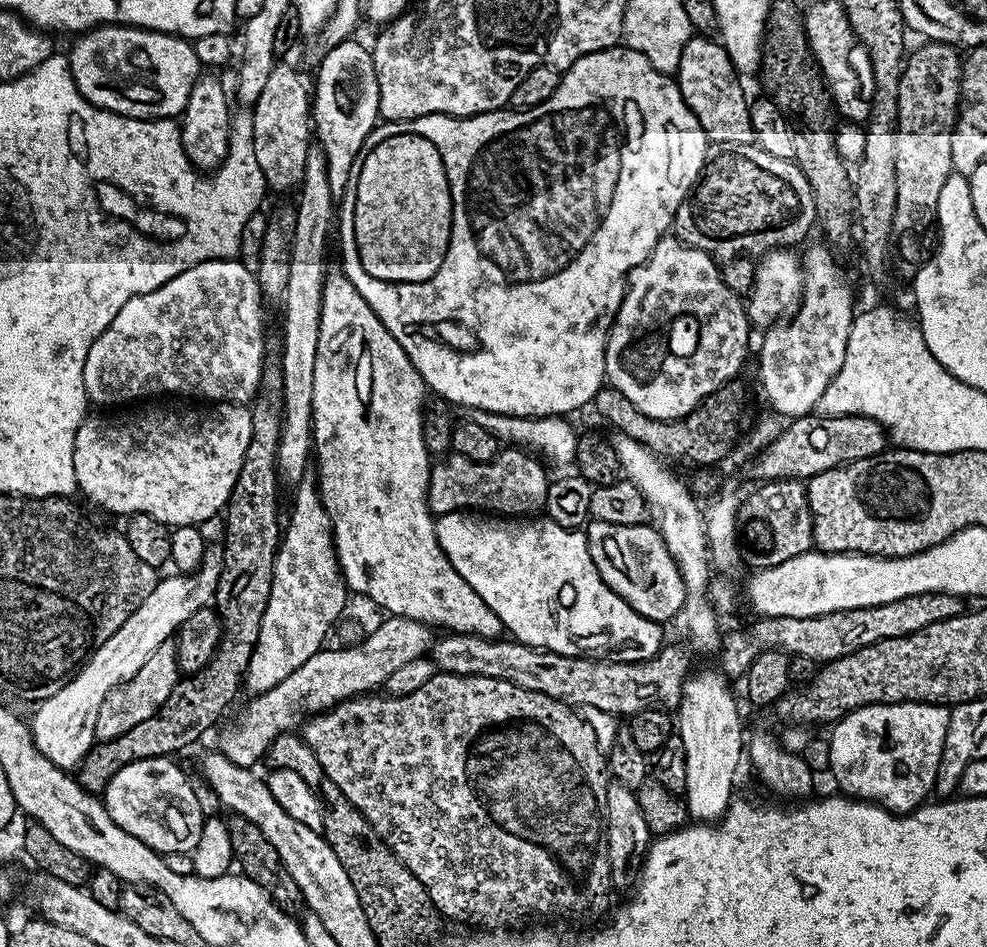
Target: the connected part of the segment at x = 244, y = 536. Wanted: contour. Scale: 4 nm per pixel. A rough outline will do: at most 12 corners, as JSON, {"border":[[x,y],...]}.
{"border":[[269,347],[250,446],[223,513],[220,642],[161,708],[86,755],[104,788],[171,757],[245,687],[282,535],[281,349]]}

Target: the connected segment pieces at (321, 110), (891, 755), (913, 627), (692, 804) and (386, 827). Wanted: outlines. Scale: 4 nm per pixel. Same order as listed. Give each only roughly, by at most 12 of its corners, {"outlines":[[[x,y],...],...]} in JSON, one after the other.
{"outlines":[[[327,49],[312,96],[330,190],[343,197],[381,119],[371,51]],[[942,704],[835,721],[839,791],[897,814],[936,786]],[[943,592],[810,618],[761,616],[723,637],[740,678],[773,650],[823,666],[959,616]],[[689,675],[678,709],[688,814],[716,822],[746,752],[729,681]],[[440,672],[303,725],[441,917],[613,887],[575,707]]]}

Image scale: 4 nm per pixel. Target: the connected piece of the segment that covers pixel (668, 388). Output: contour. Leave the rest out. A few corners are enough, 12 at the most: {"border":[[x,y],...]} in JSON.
{"border":[[665,234],[626,277],[604,374],[677,420],[741,375],[745,301]]}

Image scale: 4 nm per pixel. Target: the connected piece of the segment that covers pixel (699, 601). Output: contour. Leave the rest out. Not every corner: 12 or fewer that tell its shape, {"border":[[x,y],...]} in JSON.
{"border":[[615,441],[623,475],[680,565],[682,621],[715,649],[710,553],[697,497],[648,448]]}

